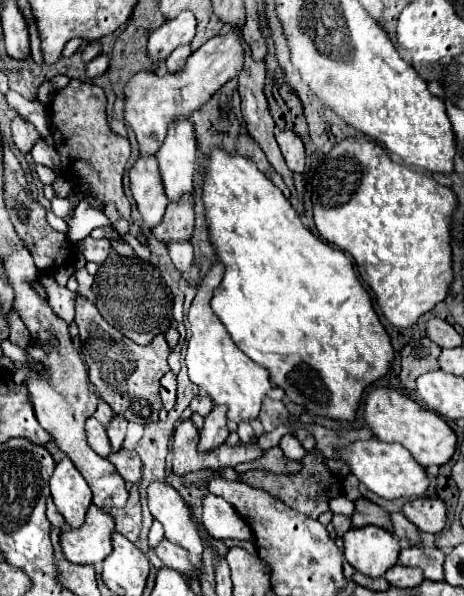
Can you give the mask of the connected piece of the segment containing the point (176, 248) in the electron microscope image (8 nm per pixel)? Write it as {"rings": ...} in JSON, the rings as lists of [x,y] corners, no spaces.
{"rings":[[[172,242],[168,246],[168,252],[170,252],[170,258],[176,266],[176,270],[180,272],[186,272],[194,260],[194,254],[192,254],[192,244],[190,242]]]}

